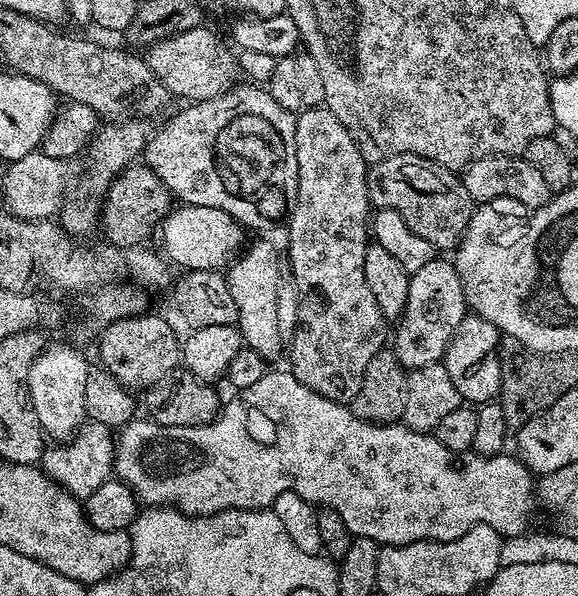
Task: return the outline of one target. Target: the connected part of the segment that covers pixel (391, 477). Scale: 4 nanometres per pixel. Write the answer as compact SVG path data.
M268 370L253 386L236 391L231 401L222 405L221 411L215 419L208 424L197 426L161 426L150 418L136 418L130 424L118 429L115 441L115 470L114 475L122 480L128 488L133 490L135 499L143 506L166 506L183 512L186 516L212 516L215 512L224 512L227 508L240 508L253 510L261 508L270 509L281 494L292 492L305 498L310 504L337 510L341 514L341 522L349 526L352 537L364 536L375 540L380 546L388 544L412 544L418 540L456 540L461 538L473 526L484 524L493 526L500 536L519 536L531 528L531 515L537 508L537 480L518 455L500 454L497 456L480 456L478 454L456 454L445 450L441 442L437 442L434 434L414 432L406 424L374 424L368 420L358 420L351 413L346 403L330 400L305 386L290 372L275 372Z

